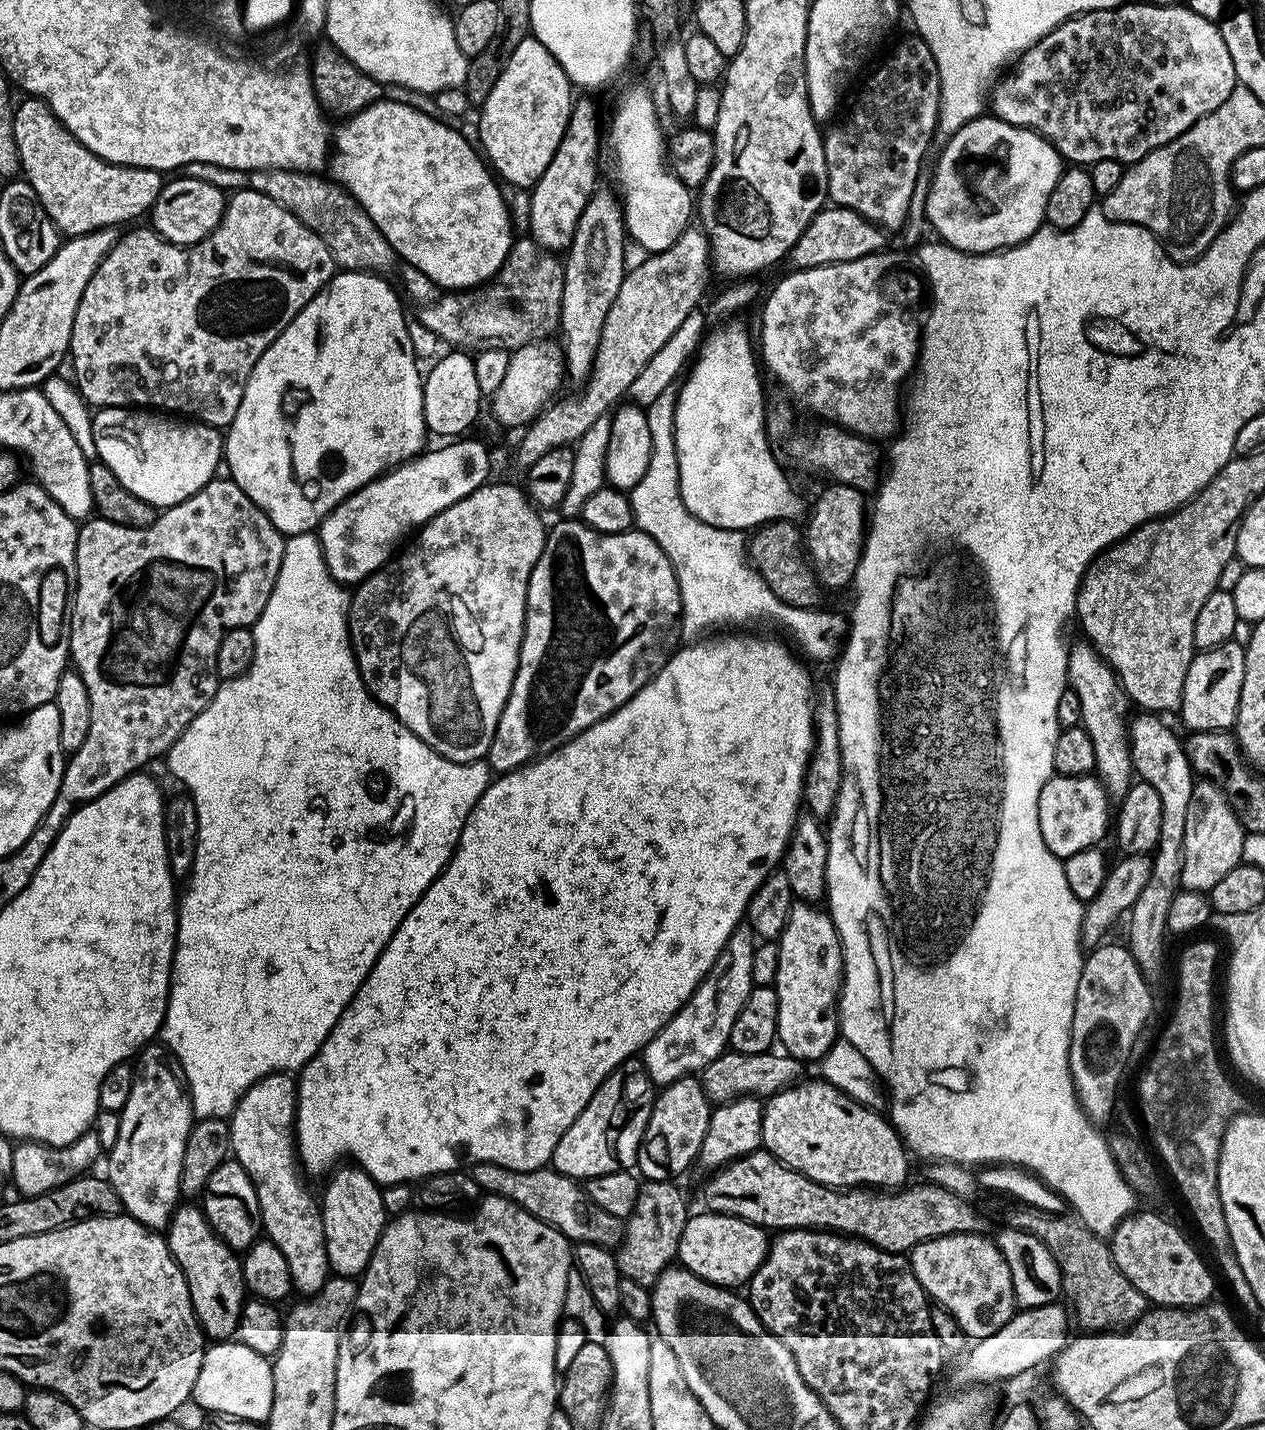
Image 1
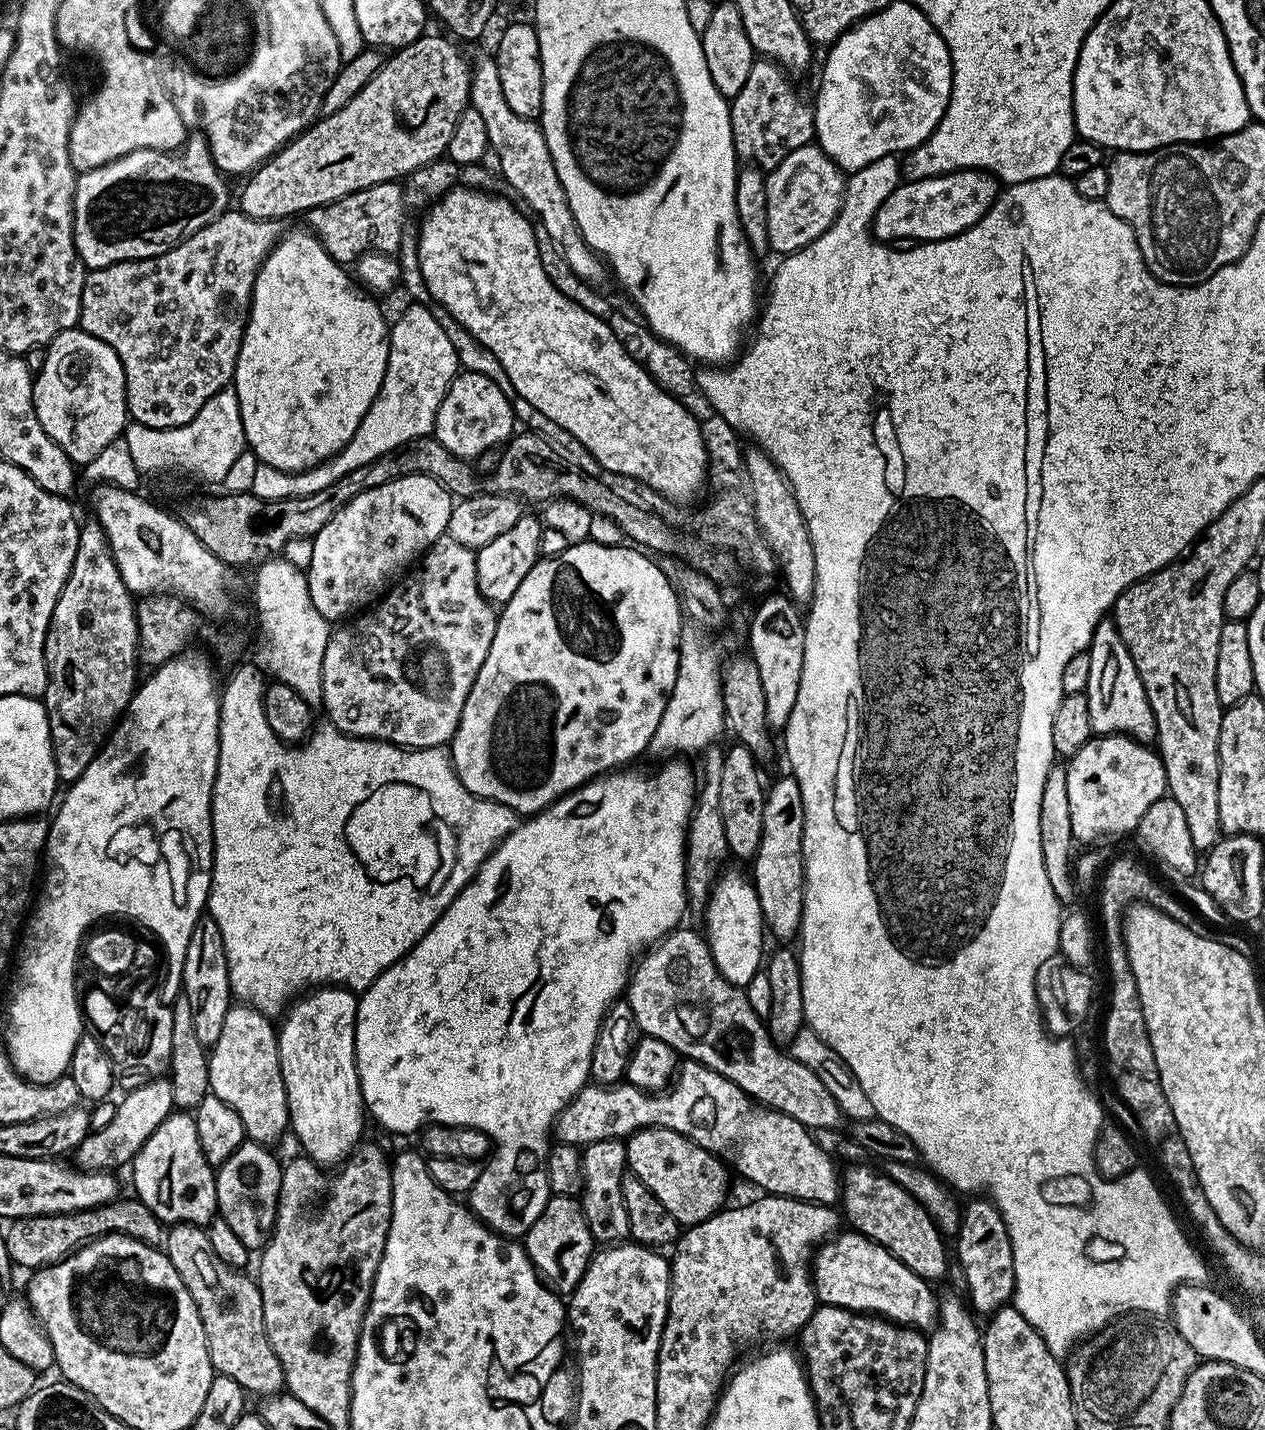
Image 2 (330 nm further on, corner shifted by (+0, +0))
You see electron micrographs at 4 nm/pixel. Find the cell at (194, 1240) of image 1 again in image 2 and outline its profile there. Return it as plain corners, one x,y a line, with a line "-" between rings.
176,1110
166,1117
162,1126
146,1138
142,1150
132,1159
130,1171
135,1195
157,1220
207,1226
217,1215
216,1172
202,1154
196,1117
191,1111

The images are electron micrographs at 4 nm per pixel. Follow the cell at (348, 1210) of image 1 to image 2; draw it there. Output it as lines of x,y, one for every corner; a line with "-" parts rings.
320,986
313,992
316,992
313,996
301,995
287,1009
283,1017
284,1025
279,1025
278,1028
280,1069
288,1099
288,1122
291,1135
296,1135
297,1142
304,1147
301,1148
303,1155
321,1166
340,1166
361,1143
360,1135
364,1132
364,1120
366,1121
366,1109
360,1093
354,1050
358,996
343,986

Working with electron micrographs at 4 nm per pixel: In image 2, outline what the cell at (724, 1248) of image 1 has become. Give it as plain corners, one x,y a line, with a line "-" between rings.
841,1231
835,1238
821,1243
815,1249
810,1271
816,1285
817,1297
823,1303
836,1304
839,1308
849,1308
850,1311
861,1314
875,1314
893,1324
917,1330
931,1329
938,1320
938,1296
932,1293
933,1285
918,1274
914,1274
914,1270
907,1268
897,1256
892,1255
876,1241
868,1239
861,1232
847,1231

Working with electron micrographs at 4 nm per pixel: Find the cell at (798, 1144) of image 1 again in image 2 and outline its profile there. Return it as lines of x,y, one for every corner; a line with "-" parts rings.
860,1166
849,1167
852,1169
842,1176
842,1212
847,1223
849,1220
855,1231
887,1248
923,1280
936,1282
948,1268
948,1256
944,1253
945,1237
936,1221
901,1184
894,1183
883,1171
856,1167

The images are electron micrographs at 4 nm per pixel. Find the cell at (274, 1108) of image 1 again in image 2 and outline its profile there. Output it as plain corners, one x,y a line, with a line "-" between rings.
232,1006
225,1014
222,1022
222,1030
215,1045
210,1048
208,1069
210,1070
210,1082
208,1083
211,1095
222,1098
222,1102
230,1105
242,1118
247,1139
257,1144
272,1146
283,1132
289,1131
288,1099
286,1098
286,1086
280,1069
280,1046
278,1032
273,1021
264,1013
251,1006

